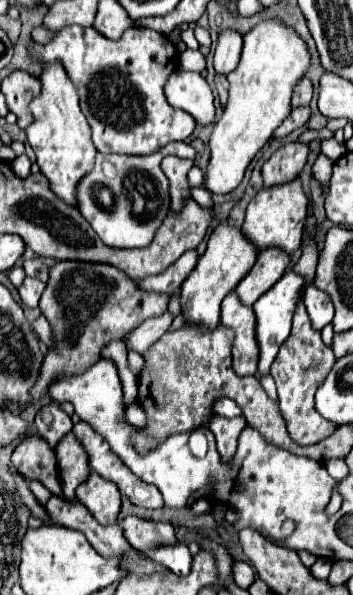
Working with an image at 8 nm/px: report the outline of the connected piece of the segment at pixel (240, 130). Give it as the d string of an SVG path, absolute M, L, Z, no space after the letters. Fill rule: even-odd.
M265 20L245 34L245 38L233 30L221 32L213 66L217 74L227 76L231 72L227 76L231 88L227 108L215 122L209 138L211 158L205 170L203 188L213 194L229 194L241 184L255 154L267 144L275 128L287 118L295 82L299 82L309 68L309 52L293 28L287 28L279 20Z

